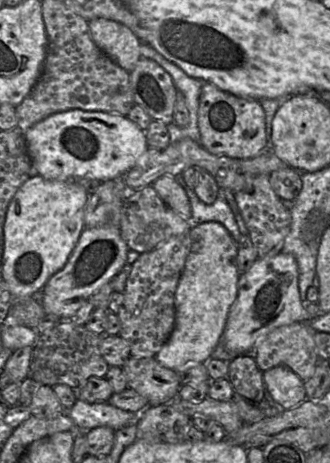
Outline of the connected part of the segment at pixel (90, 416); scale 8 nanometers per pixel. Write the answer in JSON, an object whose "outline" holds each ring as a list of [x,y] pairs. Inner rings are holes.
{"outline":[[[77,398],[74,405],[66,410],[76,430],[87,432],[96,427],[106,426],[114,431],[128,425],[137,425],[140,413],[121,410],[109,403],[88,403]]]}

